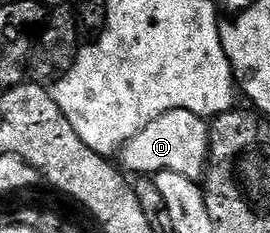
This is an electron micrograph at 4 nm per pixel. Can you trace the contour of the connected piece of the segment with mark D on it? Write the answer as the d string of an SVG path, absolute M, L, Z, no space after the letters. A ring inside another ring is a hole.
M169 110L163 112L161 118L153 118L153 122L149 122L149 126L141 130L141 134L131 136L126 146L118 153L117 160L128 173L176 172L199 182L206 173L210 150L211 129L204 117L189 110Z

